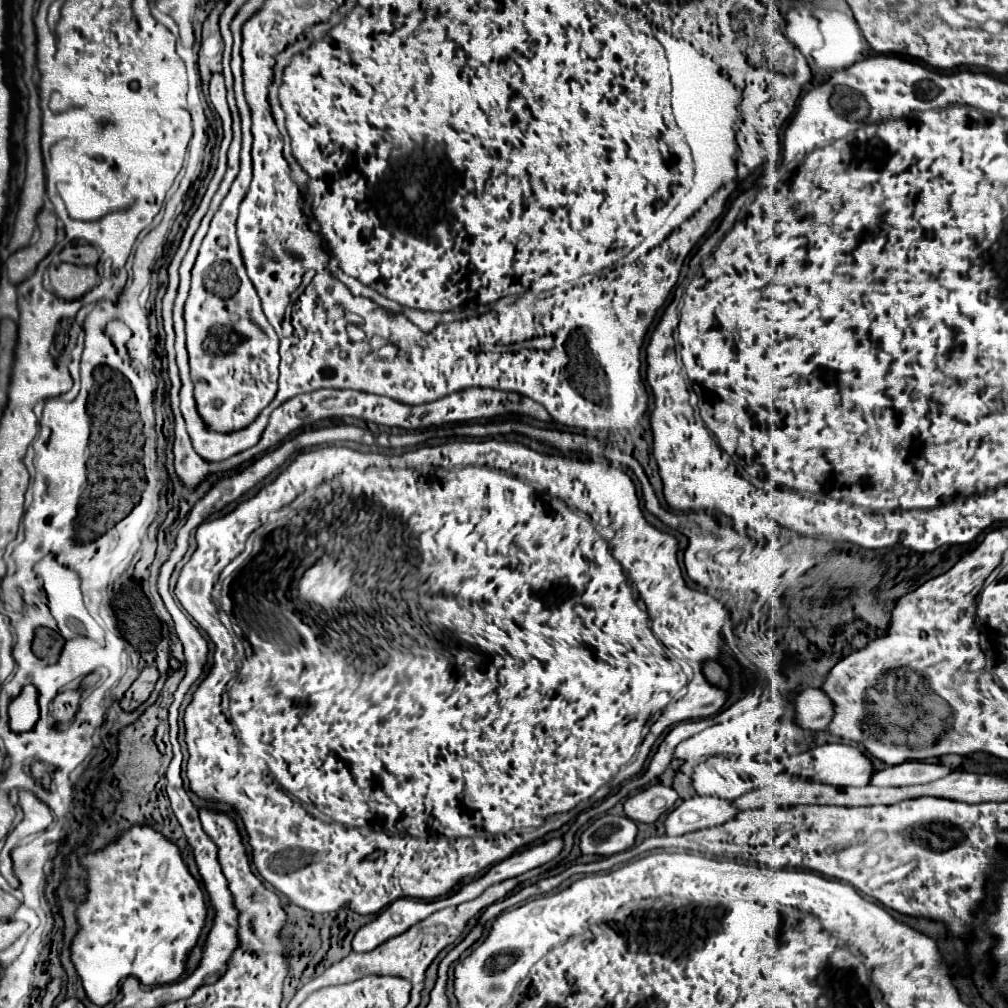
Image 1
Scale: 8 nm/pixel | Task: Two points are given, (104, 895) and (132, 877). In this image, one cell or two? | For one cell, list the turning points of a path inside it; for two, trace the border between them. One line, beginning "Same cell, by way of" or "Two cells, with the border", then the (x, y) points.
Same cell, by way of (114, 885)

